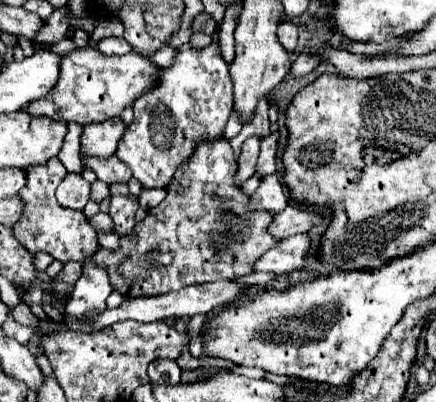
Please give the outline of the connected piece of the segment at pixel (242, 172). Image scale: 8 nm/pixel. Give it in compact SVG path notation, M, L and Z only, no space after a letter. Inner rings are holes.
M248 138L244 142L242 152L240 152L240 158L238 158L238 174L236 174L236 180L240 184L244 180L248 180L256 172L258 154L260 154L260 140L258 138Z

